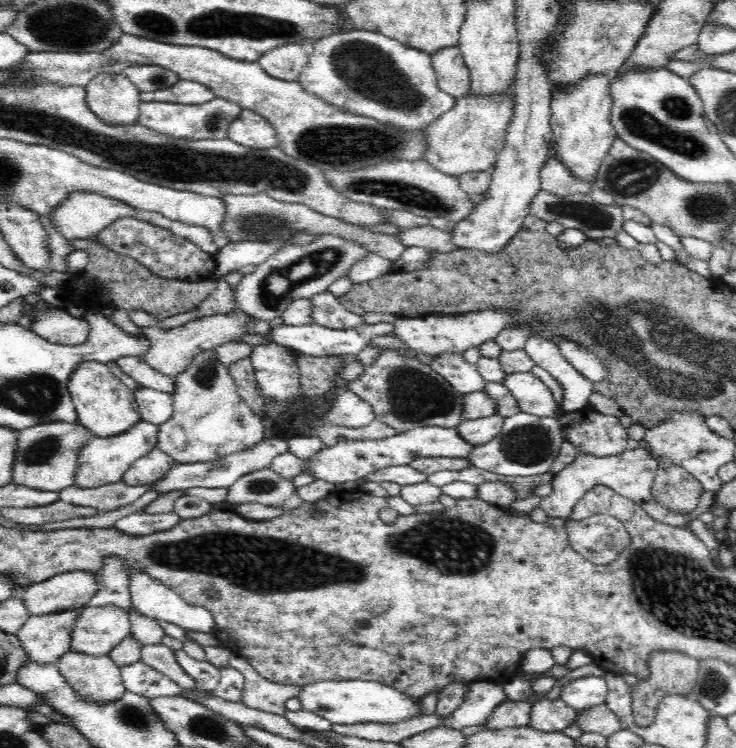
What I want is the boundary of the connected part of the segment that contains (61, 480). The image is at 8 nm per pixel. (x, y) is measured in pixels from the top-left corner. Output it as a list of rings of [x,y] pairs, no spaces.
[[[54,421],[25,428],[19,432],[16,460],[10,481],[31,489],[52,492],[60,492],[74,485],[80,450],[95,438],[80,421],[75,423]]]

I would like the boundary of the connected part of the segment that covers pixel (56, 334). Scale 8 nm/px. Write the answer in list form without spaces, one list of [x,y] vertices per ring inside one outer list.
[[[47,303],[38,304],[38,308],[33,310],[31,324],[34,332],[54,344],[80,346],[90,336],[87,319],[74,317],[66,308],[60,309]]]

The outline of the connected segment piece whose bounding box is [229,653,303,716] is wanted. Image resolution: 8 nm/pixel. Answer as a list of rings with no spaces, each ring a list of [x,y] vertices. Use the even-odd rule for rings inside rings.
[[[229,657],[229,664],[244,677],[243,697],[240,703],[255,710],[264,710],[278,716],[285,716],[286,701],[297,698],[303,688],[299,685],[280,685],[263,678],[243,657]]]

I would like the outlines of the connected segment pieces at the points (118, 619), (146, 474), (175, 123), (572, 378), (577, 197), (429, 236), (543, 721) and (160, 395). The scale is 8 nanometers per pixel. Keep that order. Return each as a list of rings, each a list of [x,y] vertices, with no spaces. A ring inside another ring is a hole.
[[[114,604],[86,606],[72,630],[70,650],[89,656],[108,656],[131,634],[129,611]]]
[[[154,448],[152,452],[138,458],[132,466],[125,472],[122,481],[130,486],[140,486],[141,484],[152,484],[166,476],[172,467],[178,463],[174,458],[168,456],[166,452]]]
[[[213,98],[202,104],[176,104],[171,102],[142,102],[139,104],[138,123],[163,135],[177,139],[206,140],[228,138],[230,124],[240,116],[242,107],[234,101]]]
[[[532,333],[526,339],[524,350],[534,364],[548,370],[562,385],[564,402],[560,408],[564,412],[576,412],[587,407],[594,383],[570,364],[554,341]]]
[[[540,190],[537,196],[534,196],[532,206],[530,206],[528,215],[536,216],[540,220],[544,220],[547,224],[550,222],[558,222],[566,229],[574,228],[582,230],[587,235],[587,239],[596,238],[615,238],[616,234],[624,228],[624,208],[612,204],[612,206],[604,205],[594,201],[591,194],[573,193],[564,197],[550,194],[544,190]]]
[[[430,224],[419,228],[402,229],[396,236],[407,247],[427,248],[440,254],[457,250],[456,245],[452,243],[452,233],[437,230]]]
[[[544,700],[532,705],[529,725],[544,732],[563,731],[578,717],[574,707],[562,700]]]
[[[140,387],[134,391],[141,419],[161,425],[173,413],[173,395],[151,388]]]

